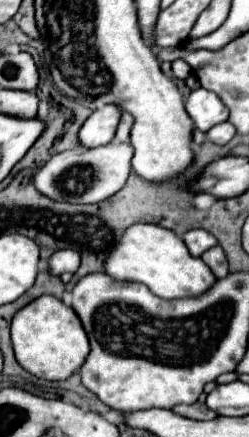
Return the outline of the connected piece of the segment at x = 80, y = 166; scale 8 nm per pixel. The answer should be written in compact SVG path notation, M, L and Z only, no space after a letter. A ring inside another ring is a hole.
M106 144L102 148L70 148L54 154L34 176L34 186L40 194L72 204L94 204L116 194L130 174L130 144Z

